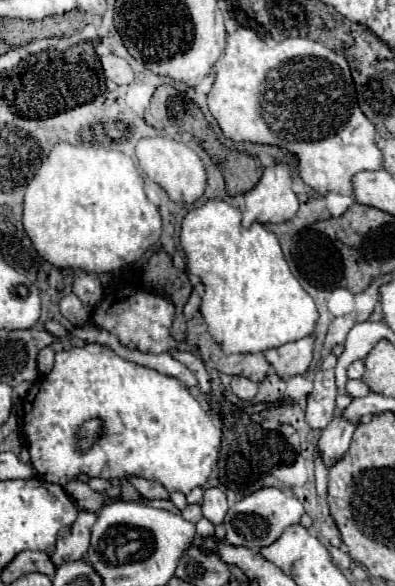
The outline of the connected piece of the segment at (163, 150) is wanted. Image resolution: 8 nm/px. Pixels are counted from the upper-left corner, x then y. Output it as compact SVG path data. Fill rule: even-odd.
M143 138L137 144L137 160L141 170L147 174L149 180L163 186L173 202L187 202L193 204L197 198L203 196L207 186L207 172L203 160L197 156L193 148L183 142L171 138Z

